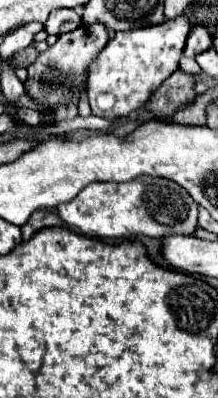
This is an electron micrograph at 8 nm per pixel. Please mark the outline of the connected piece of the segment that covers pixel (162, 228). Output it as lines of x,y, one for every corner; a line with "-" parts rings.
140,176
132,182
94,182
88,184
74,200
60,204
60,218
68,226
76,226
84,236
96,238
126,238
144,234
150,238
166,238
174,234
194,234
198,228
198,206
188,198
188,192
166,178

